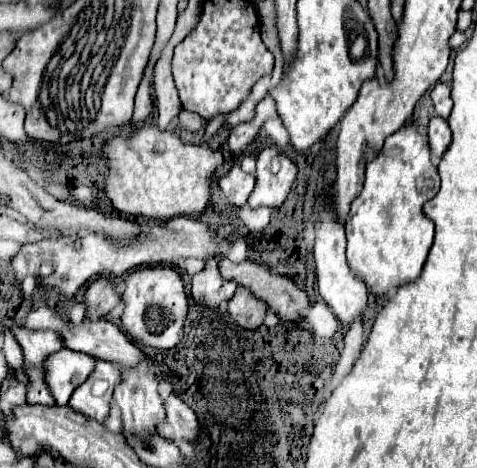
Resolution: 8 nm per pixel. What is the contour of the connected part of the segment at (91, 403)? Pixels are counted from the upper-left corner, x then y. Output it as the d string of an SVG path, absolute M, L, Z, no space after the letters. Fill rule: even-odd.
M96 361L94 371L82 385L74 389L68 405L72 405L72 409L76 411L82 411L90 419L104 423L104 419L108 417L112 391L118 379L120 379L120 367L116 363Z

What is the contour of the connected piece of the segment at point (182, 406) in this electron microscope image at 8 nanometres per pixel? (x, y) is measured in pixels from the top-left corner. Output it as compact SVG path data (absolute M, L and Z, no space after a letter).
M170 395L164 401L164 409L166 409L166 419L158 425L158 435L166 437L166 439L188 439L194 441L200 433L198 427L198 419L196 413L178 397L178 395Z

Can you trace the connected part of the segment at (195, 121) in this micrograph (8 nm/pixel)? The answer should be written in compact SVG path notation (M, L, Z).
M182 111L182 113L178 115L178 119L180 119L180 125L182 125L184 129L190 129L190 131L198 131L198 129L202 127L202 123L204 123L202 117L198 117L198 115L194 115L194 113L188 113L188 111Z

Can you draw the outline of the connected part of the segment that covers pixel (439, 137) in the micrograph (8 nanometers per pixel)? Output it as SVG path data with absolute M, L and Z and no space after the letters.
M432 117L428 123L428 139L430 139L430 149L436 157L442 157L452 141L452 133L450 127L444 119Z

